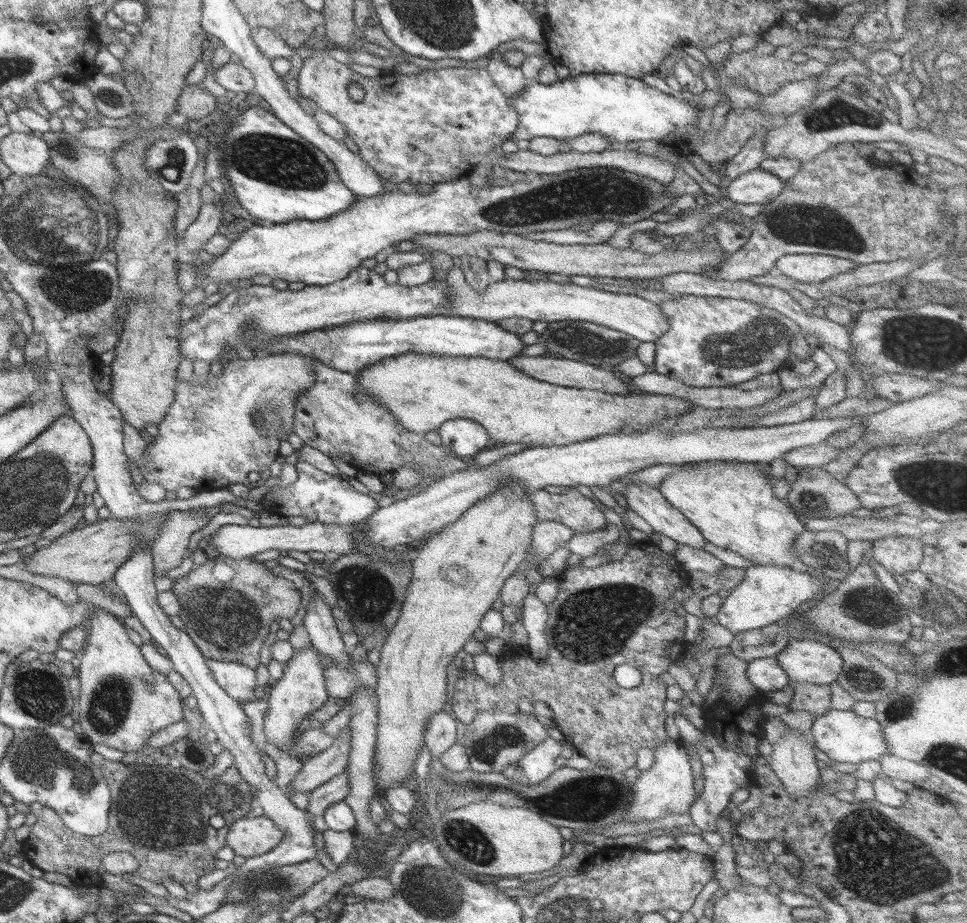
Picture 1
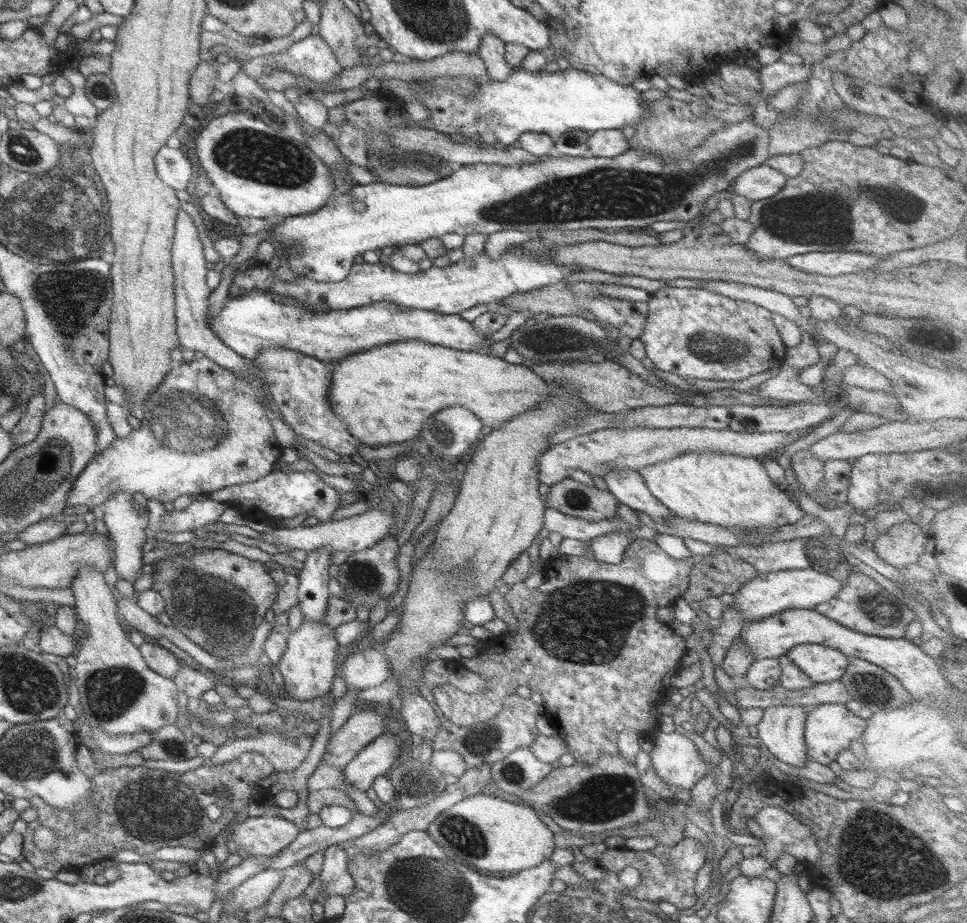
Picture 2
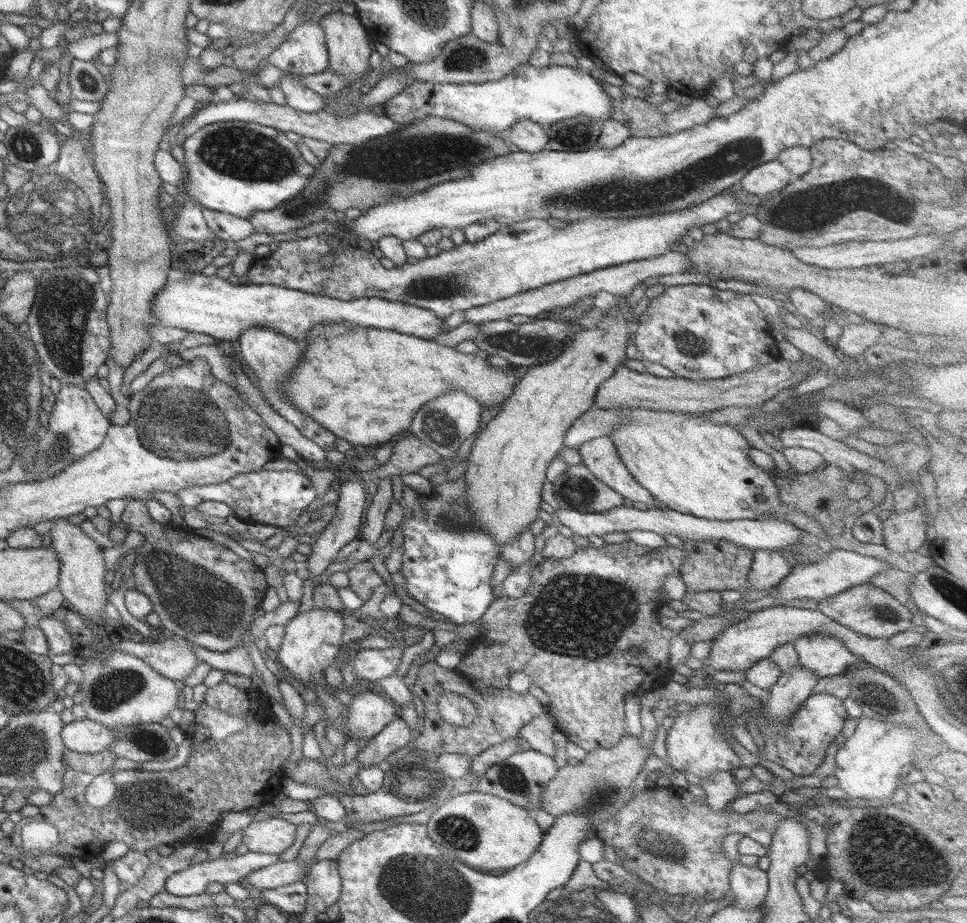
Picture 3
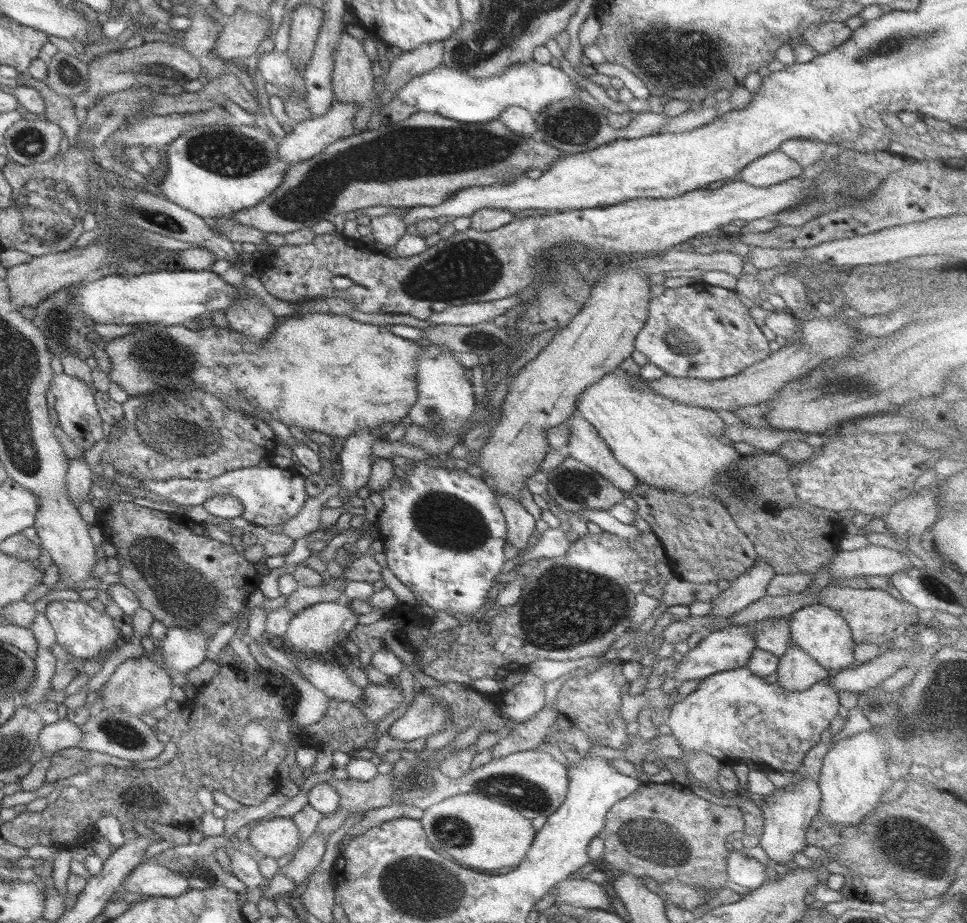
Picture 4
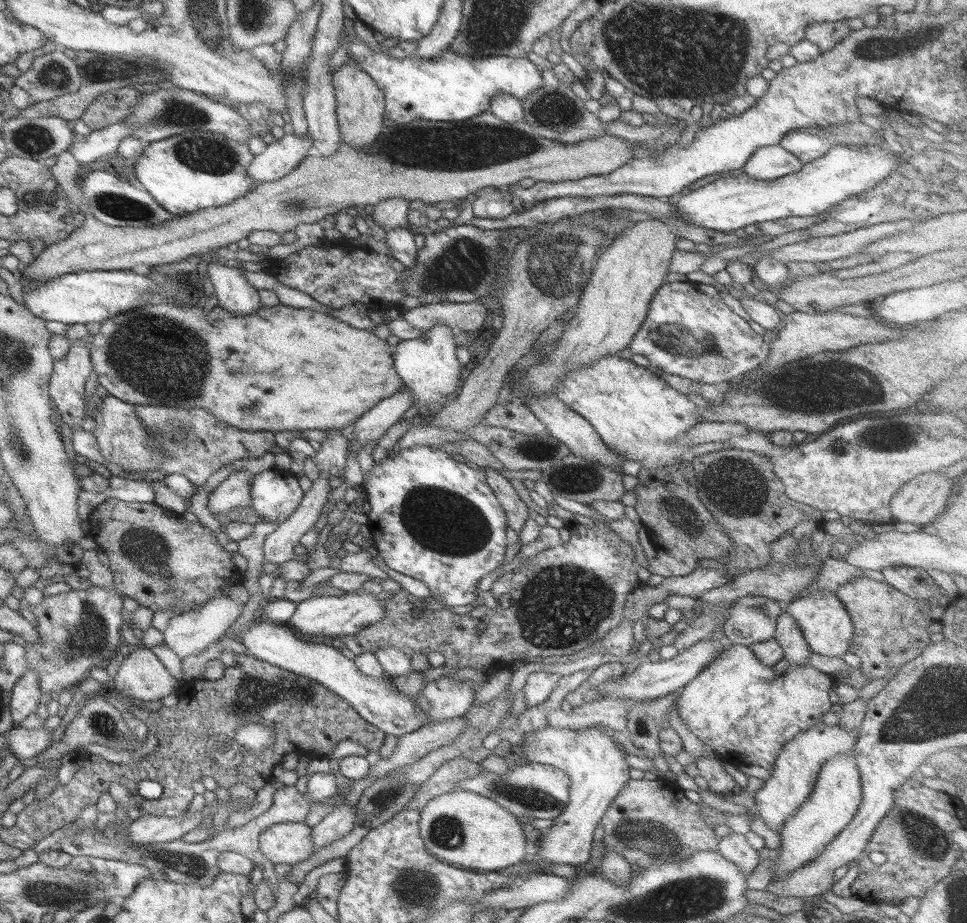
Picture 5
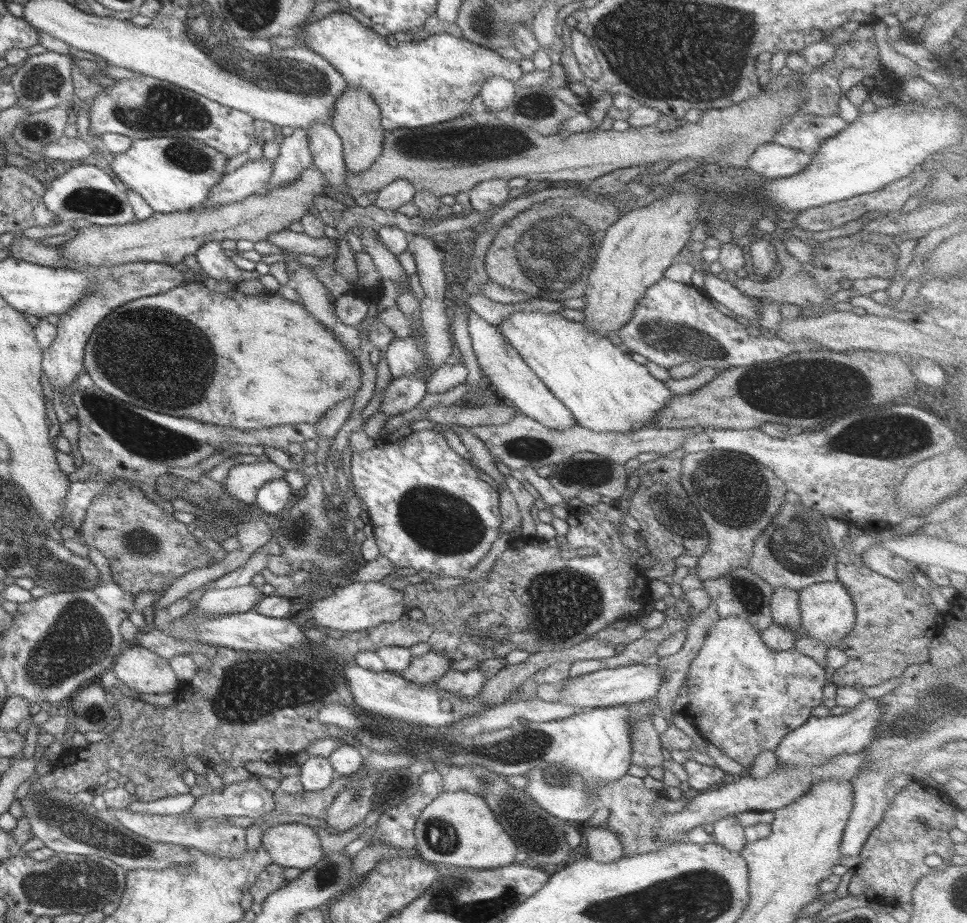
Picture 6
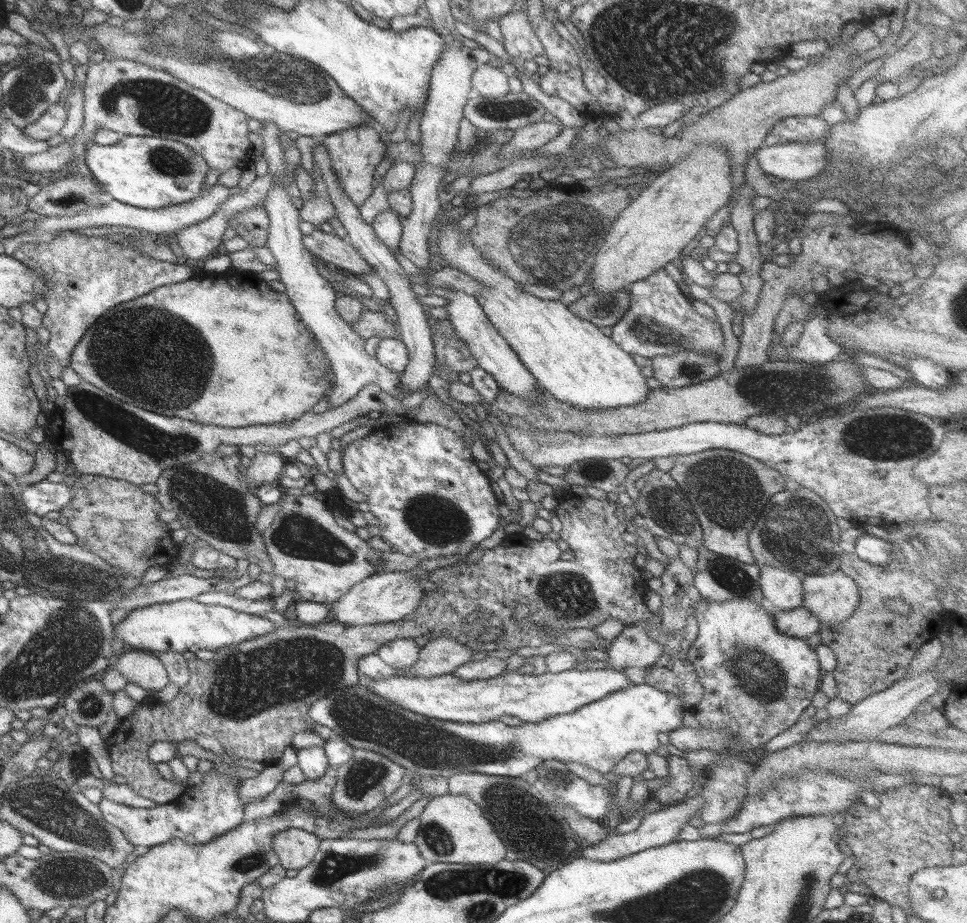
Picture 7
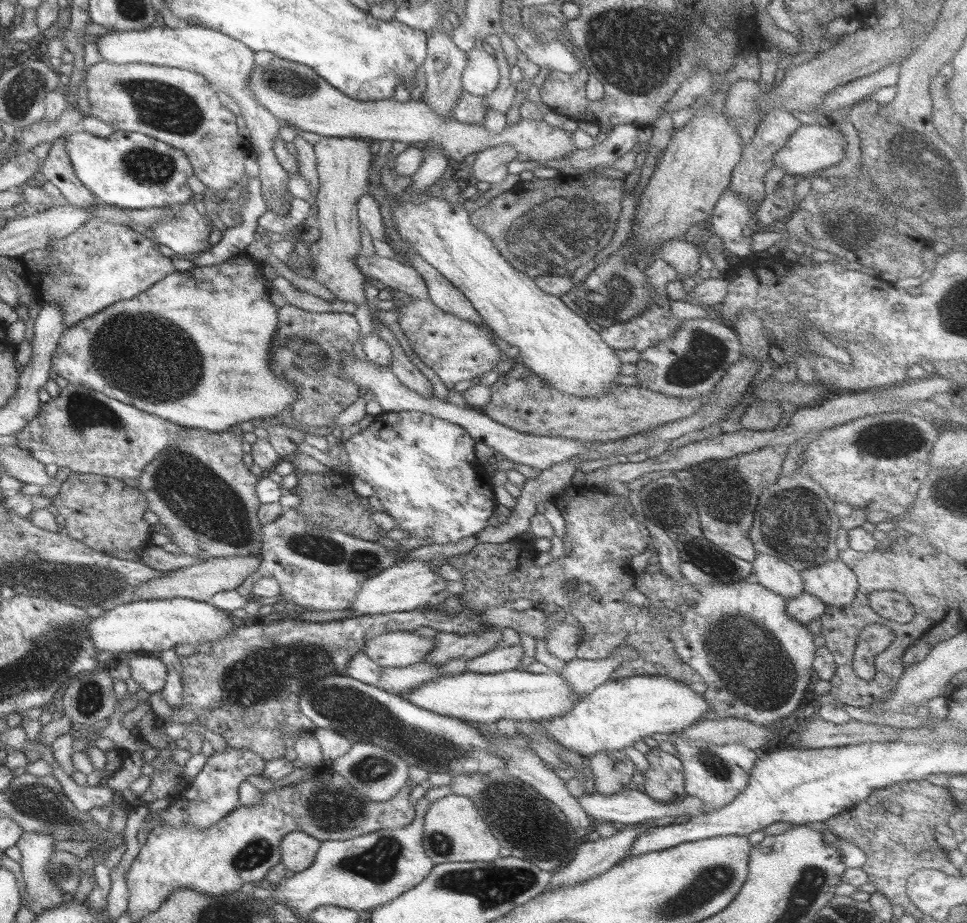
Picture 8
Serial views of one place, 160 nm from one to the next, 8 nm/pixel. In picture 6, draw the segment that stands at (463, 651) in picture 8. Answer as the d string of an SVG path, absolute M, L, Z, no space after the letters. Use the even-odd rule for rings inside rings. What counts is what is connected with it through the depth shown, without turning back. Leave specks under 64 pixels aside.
M432 650L418 657L412 657L410 663L400 675L413 684L431 685L445 671L449 670L449 660L446 656Z

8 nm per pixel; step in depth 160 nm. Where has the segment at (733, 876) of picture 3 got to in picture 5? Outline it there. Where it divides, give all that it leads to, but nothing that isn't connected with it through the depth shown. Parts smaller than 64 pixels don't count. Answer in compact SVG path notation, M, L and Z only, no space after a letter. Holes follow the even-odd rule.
M730 832L728 836L717 838L716 852L735 865L745 878L758 865L758 852L749 846L743 835L735 832Z

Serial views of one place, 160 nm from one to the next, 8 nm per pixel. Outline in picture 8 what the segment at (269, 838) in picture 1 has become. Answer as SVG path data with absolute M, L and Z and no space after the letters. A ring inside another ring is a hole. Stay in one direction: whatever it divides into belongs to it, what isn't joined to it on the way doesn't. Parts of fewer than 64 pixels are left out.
M289 832L281 838L277 861L285 870L303 872L313 863L319 844L317 840L303 832Z

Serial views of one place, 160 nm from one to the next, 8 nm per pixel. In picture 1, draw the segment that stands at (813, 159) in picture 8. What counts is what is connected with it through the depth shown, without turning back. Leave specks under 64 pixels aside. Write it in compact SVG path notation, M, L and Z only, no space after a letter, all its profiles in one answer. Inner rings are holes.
M755 168L728 182L725 192L734 204L765 204L779 194L783 183L776 176Z

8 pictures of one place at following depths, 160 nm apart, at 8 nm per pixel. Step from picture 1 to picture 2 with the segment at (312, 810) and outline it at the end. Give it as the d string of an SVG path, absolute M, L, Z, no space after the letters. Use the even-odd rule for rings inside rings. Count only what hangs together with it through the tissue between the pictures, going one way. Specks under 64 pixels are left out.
M385 730L342 768L344 782L355 790L367 790L375 778L389 769L399 754L400 744L400 739Z

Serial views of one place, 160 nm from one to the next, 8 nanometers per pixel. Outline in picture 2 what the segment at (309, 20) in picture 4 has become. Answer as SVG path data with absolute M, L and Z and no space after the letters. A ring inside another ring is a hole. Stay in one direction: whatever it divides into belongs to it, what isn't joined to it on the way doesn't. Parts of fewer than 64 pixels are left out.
M317 33L309 34L307 37L293 42L285 51L277 53L275 55L259 55L258 57L251 57L246 59L241 64L242 72L245 76L255 79L260 75L260 71L264 66L269 68L283 67L285 72L300 78L300 80L308 80L312 84L330 84L332 80L342 71L342 66L336 61L331 49L319 38Z

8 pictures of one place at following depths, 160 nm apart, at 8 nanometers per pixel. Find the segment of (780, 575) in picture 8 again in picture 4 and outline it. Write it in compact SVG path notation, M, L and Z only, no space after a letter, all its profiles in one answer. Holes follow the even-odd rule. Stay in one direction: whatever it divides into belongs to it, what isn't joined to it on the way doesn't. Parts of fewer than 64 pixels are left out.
M788 638L788 647L778 657L776 685L784 692L801 692L830 675L805 652L795 648Z

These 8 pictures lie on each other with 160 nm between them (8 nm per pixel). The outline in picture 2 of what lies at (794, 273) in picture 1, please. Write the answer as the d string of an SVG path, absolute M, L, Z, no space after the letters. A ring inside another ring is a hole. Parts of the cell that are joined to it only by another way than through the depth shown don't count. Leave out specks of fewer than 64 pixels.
M807 252L790 256L786 261L791 268L819 276L851 274L877 262L874 256L860 252Z

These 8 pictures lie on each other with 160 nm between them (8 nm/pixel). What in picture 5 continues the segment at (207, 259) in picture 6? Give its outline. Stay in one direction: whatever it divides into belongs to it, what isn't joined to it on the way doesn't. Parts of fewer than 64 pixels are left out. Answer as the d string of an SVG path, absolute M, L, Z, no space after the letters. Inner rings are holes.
M213 258L207 265L207 275L217 305L231 316L247 316L260 307L259 295L246 280L241 271L225 267L222 258Z

